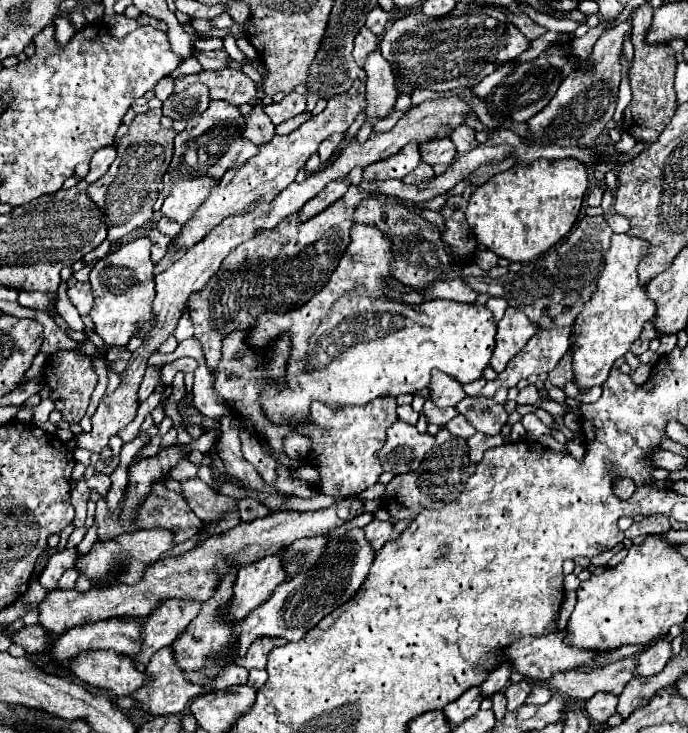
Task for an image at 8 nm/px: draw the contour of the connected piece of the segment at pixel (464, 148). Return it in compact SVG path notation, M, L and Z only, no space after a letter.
M461 125L461 127L455 127L451 131L451 141L455 143L457 147L457 153L467 153L471 149L477 147L477 141L475 141L475 131L467 125Z

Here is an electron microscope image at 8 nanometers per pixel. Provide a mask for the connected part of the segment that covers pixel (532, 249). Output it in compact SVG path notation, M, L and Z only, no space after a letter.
M573 157L515 163L473 191L465 217L477 241L497 257L527 263L569 233L581 211L587 187L587 167Z

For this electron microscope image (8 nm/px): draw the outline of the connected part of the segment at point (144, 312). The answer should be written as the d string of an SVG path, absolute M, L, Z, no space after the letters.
M139 237L131 243L117 247L113 253L99 259L91 271L91 287L95 295L95 305L91 309L91 319L97 335L103 337L107 345L123 347L133 335L147 335L153 317L153 299L155 299L155 279L153 279L153 263L151 263L151 241L147 237Z

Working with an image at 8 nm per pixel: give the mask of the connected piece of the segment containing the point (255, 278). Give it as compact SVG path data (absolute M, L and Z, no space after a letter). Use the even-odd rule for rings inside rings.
M351 185L343 199L327 207L323 213L315 215L313 219L299 223L297 215L283 219L273 231L261 231L251 241L235 247L221 263L219 271L209 279L203 291L189 297L189 315L195 327L195 339L201 343L207 369L215 373L215 367L221 359L221 341L227 333L233 331L247 331L255 325L257 317L265 313L287 313L297 305L303 307L315 293L319 293L339 259L343 257L349 245L349 231L353 225L353 209L359 205L361 199L367 197L387 197L379 191L365 191L361 187ZM259 255L259 257L257 257ZM289 291L293 299L289 301L273 301L275 293L287 295Z

